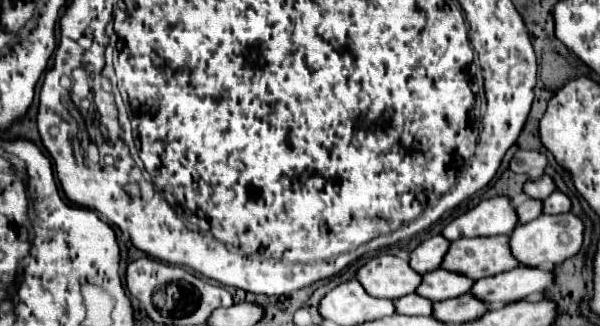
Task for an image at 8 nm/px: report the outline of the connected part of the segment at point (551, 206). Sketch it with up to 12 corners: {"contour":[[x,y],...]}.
{"contour":[[559,191],[543,201],[547,215],[567,213],[571,201]]}

